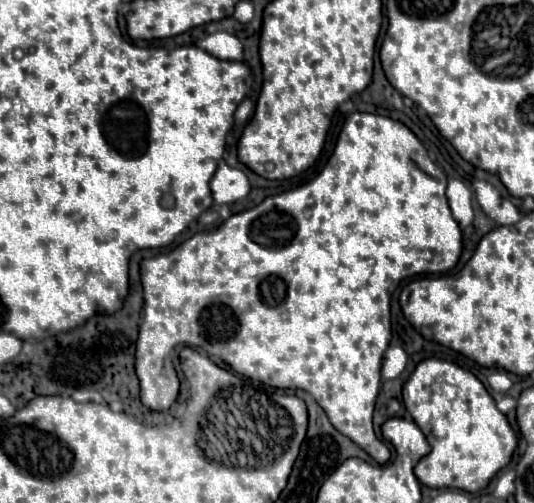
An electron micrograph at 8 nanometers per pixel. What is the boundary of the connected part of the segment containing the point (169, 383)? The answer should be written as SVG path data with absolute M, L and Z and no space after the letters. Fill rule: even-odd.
M355 112L349 114L345 120L345 126L341 128L337 146L333 156L329 158L323 172L313 178L309 184L299 186L291 192L283 192L277 196L265 198L259 206L233 214L227 218L219 228L211 232L199 232L193 238L185 240L177 248L173 248L167 254L159 254L155 258L141 262L141 282L143 282L143 296L147 296L145 304L145 318L139 328L139 340L137 340L137 354L135 354L135 368L141 382L141 402L149 410L169 410L177 396L179 396L180 383L176 370L171 360L171 350L179 344L189 344L203 348L207 354L225 358L225 362L239 374L263 382L273 388L301 388L307 390L319 406L329 414L329 420L341 434L357 442L375 462L385 464L391 458L389 448L375 436L373 432L373 408L381 386L381 360L391 341L391 297L401 280L412 278L417 275L439 274L449 272L461 254L461 230L455 222L449 204L447 204L447 176L441 168L437 168L431 158L427 156L427 150L417 140L417 136L401 122L395 122L385 116L367 114L367 112ZM417 164L429 164L431 168L423 170Z

